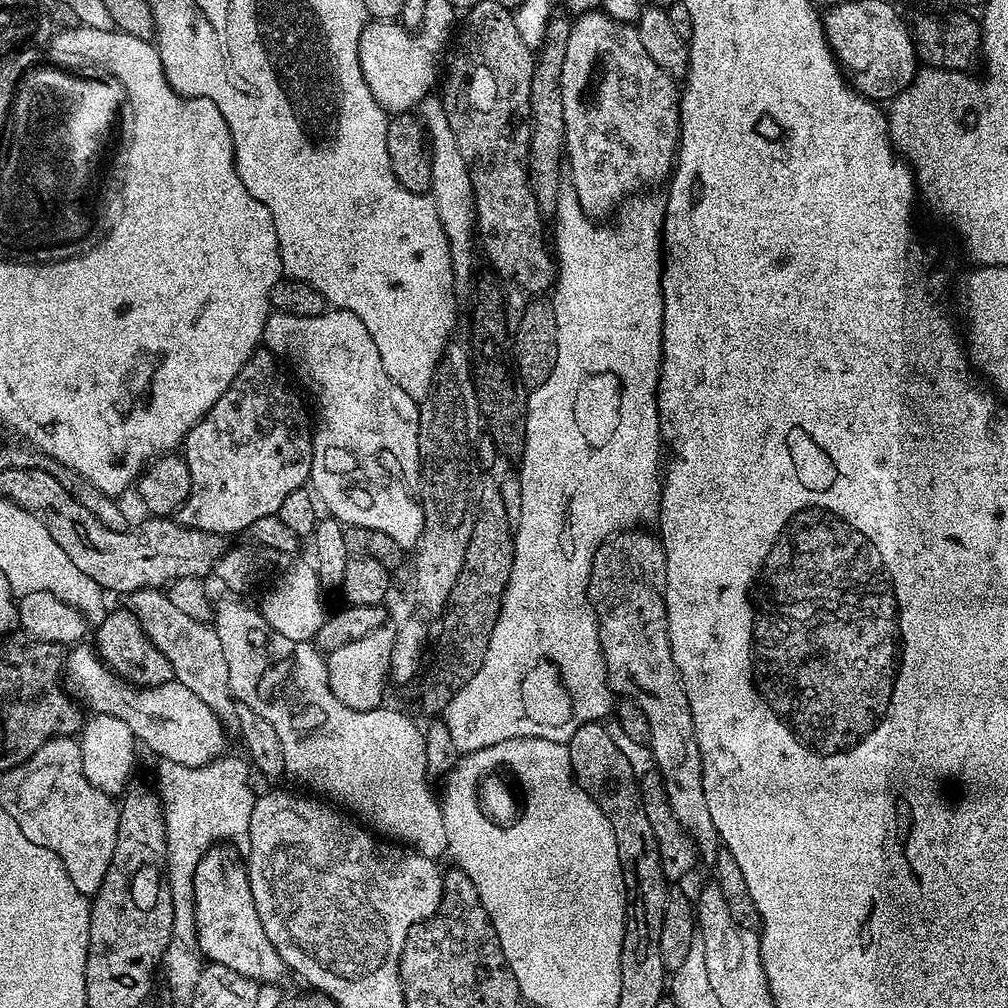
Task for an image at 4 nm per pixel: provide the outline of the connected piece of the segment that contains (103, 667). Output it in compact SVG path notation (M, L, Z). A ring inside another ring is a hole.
M80 642L64 657L63 683L67 691L85 709L102 716L122 718L126 726L135 734L137 741L144 744L161 759L182 763L184 766L202 767L212 760L225 755L224 735L226 729L220 720L194 694L194 690L186 690L175 678L166 684L137 686L116 675L103 660L95 647Z

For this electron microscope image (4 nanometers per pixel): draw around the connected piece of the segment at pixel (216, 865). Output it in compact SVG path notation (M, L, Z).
M213 846L208 849L198 862L192 874L192 911L196 922L197 942L199 950L211 963L221 964L248 980L261 985L276 984L286 975L286 969L278 950L266 938L266 930L262 930L262 922L258 918L258 910L254 910L254 894L250 894L250 882L245 861L232 846Z

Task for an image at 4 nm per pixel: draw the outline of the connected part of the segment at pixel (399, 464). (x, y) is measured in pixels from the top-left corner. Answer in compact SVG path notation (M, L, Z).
M326 310L317 316L299 316L289 312L273 311L269 315L264 327L263 347L273 352L281 361L292 363L296 372L308 372L312 384L316 387L316 400L320 403L320 421L317 419L312 433L312 474L310 477L310 488L315 499L321 505L328 507L327 515L340 521L345 526L354 528L369 528L370 530L382 530L382 534L390 534L394 542L402 550L415 549L422 534L424 515L420 505L420 459L418 458L418 422L420 421L420 405L402 386L398 386L386 374L382 366L382 358L378 354L378 346L374 346L374 338L370 338L370 330L362 326L362 318L358 318L349 312L339 310Z

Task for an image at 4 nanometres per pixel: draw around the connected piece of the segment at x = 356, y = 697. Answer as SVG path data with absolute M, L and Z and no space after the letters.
M387 622L361 639L327 653L330 690L334 690L334 698L338 698L338 702L346 702L346 706L354 710L374 710L385 703L384 691L390 685L396 631L397 625Z

